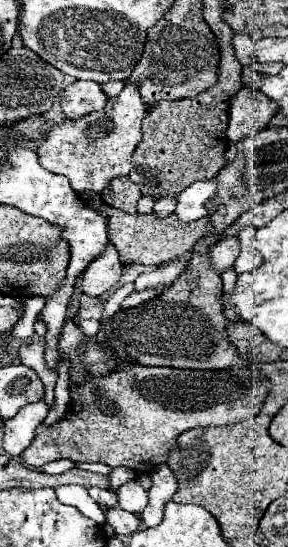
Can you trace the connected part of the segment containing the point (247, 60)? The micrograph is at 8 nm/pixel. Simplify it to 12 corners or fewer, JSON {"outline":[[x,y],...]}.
{"outline":[[232,32],[232,48],[246,68],[256,62],[254,40]]}

